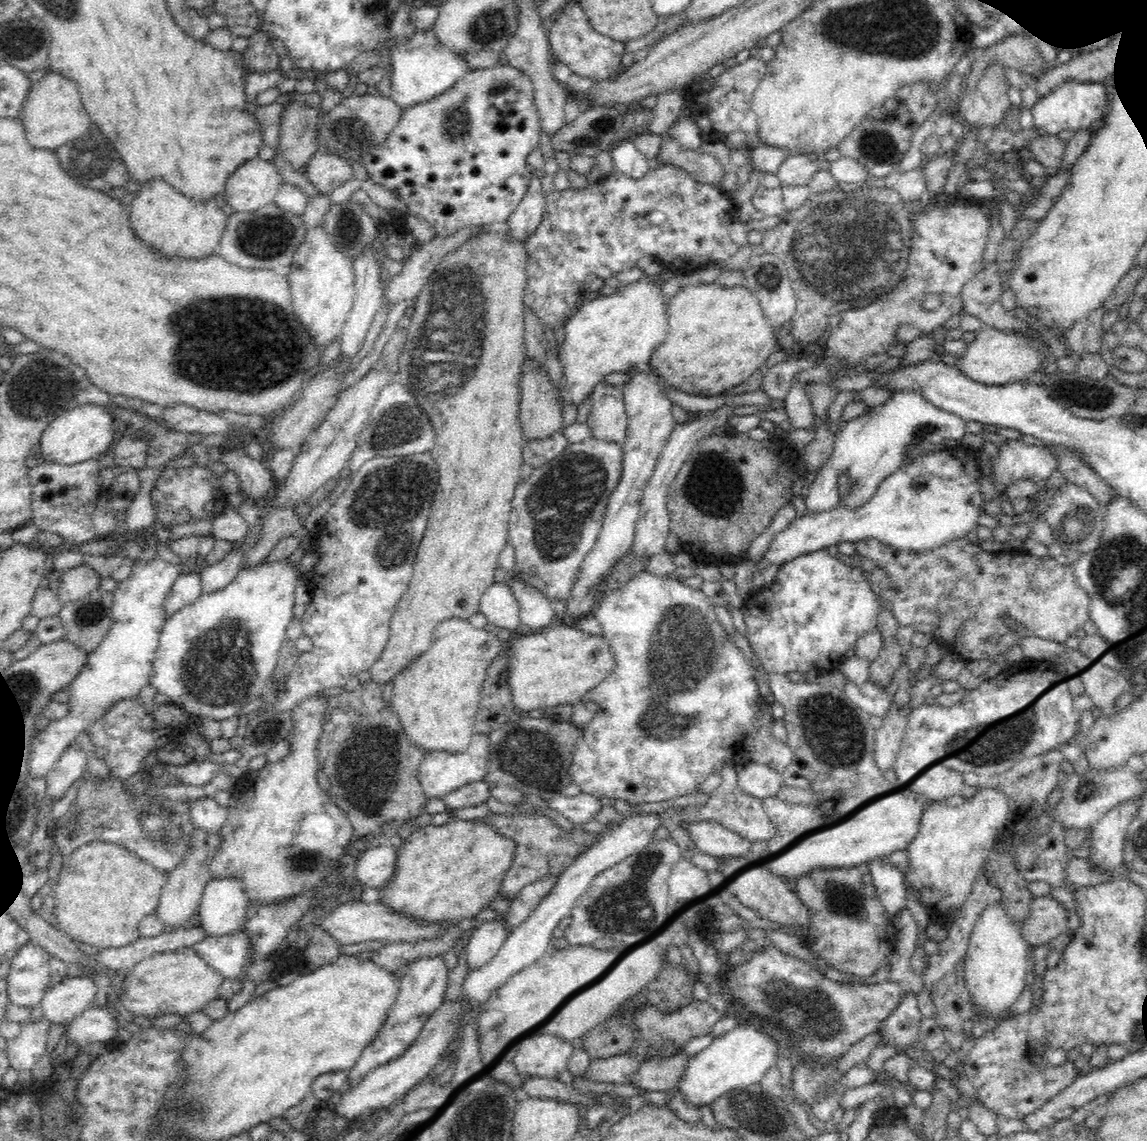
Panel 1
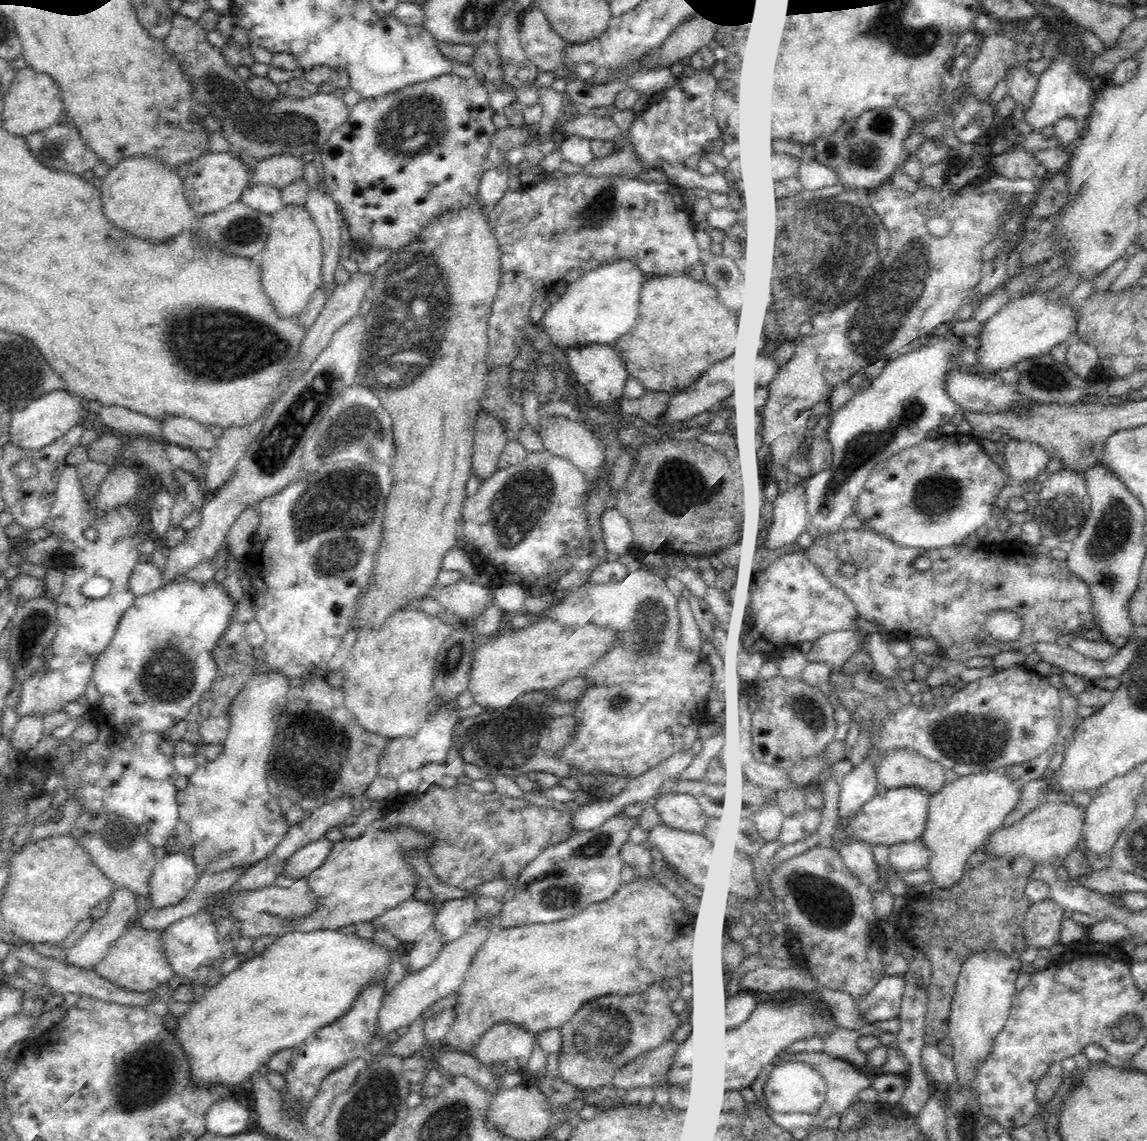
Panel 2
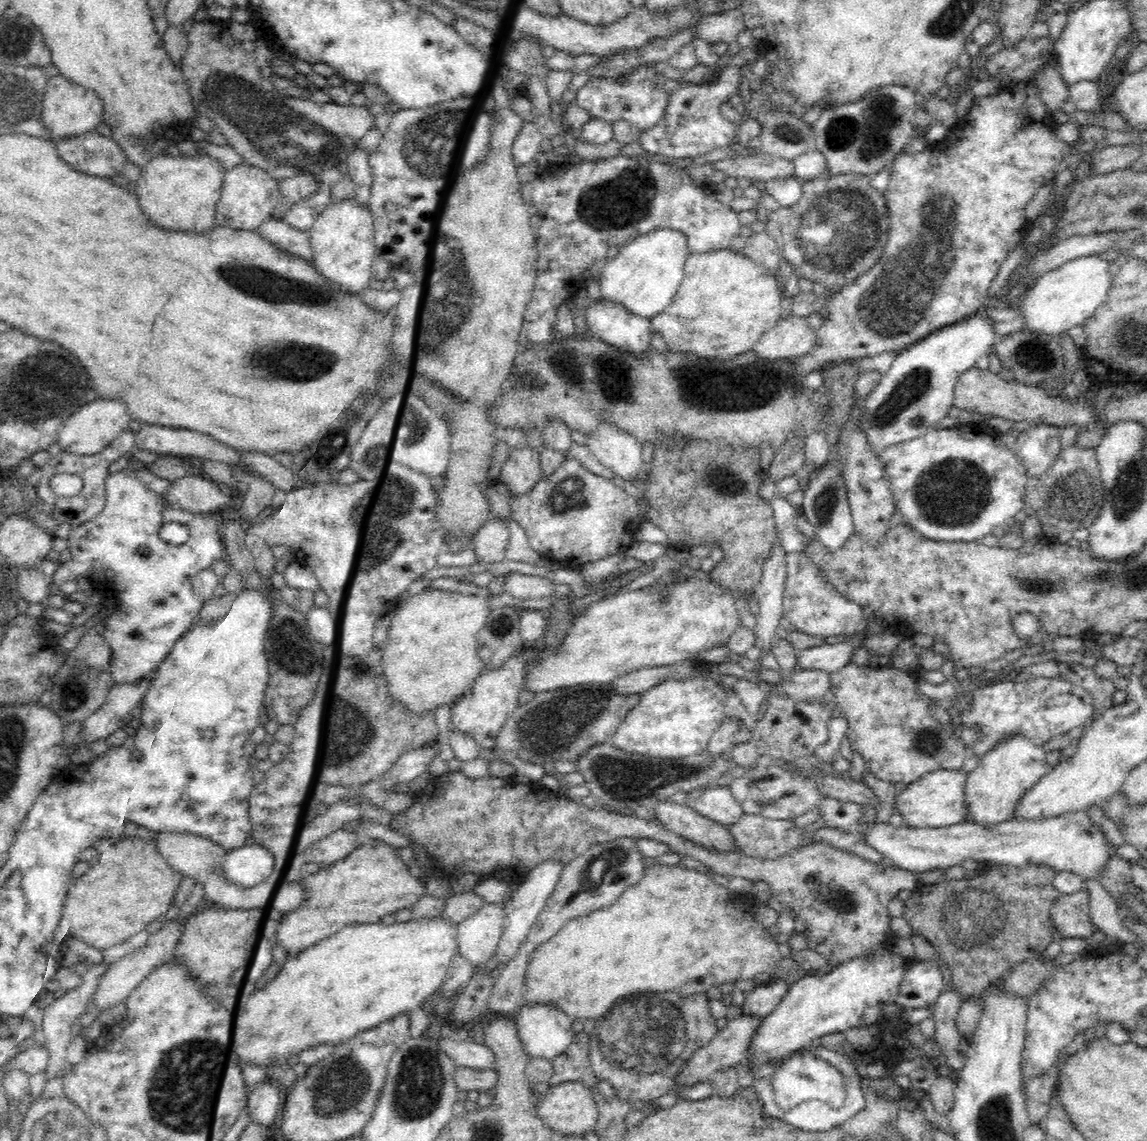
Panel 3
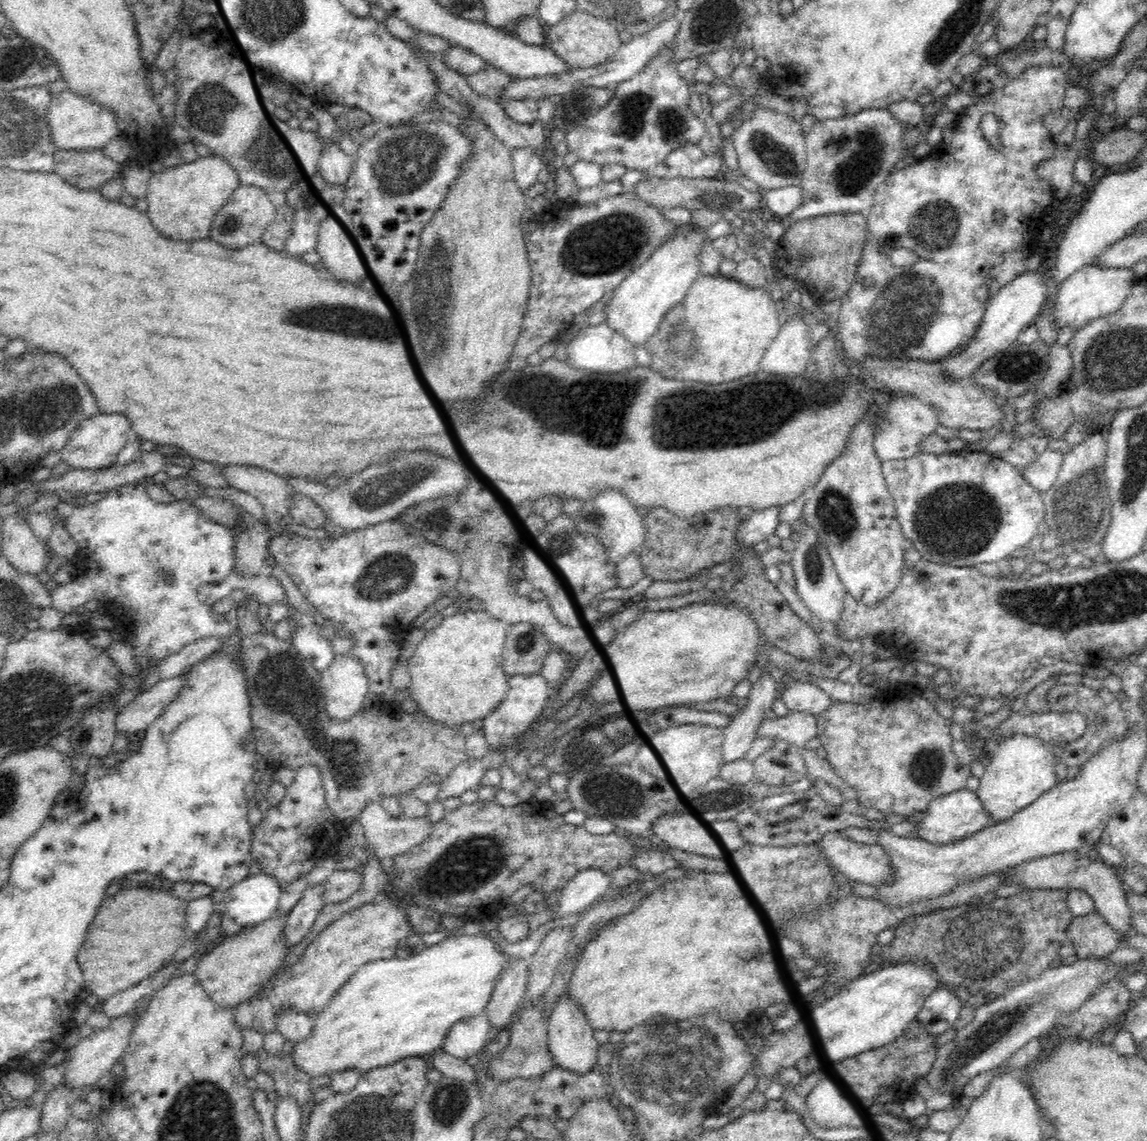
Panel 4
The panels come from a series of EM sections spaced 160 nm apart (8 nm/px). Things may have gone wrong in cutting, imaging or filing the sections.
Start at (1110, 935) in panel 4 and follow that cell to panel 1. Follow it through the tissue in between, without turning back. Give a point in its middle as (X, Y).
(1048, 920)

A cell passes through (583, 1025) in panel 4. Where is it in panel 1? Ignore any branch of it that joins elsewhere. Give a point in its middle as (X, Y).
(546, 1056)

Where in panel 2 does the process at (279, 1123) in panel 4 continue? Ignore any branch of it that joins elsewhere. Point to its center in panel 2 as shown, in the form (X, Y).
(229, 1117)

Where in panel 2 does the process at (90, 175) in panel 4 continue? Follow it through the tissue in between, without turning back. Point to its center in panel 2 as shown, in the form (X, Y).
(60, 146)

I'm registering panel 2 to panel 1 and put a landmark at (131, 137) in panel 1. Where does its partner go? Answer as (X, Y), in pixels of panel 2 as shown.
(100, 133)

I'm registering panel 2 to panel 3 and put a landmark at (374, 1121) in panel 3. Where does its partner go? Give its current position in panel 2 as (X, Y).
(335, 1119)

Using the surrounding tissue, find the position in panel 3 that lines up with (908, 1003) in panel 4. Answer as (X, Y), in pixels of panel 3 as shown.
(904, 972)

